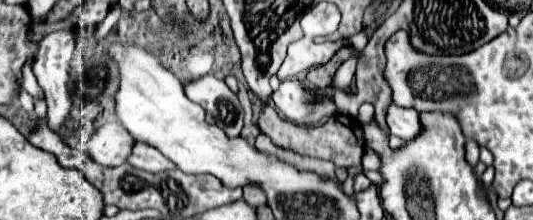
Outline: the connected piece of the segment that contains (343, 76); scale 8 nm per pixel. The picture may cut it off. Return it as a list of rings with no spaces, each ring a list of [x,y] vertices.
[[[349,59],[337,69],[337,75],[335,75],[335,87],[337,89],[345,89],[351,85],[351,81],[355,77],[355,65],[357,65],[357,59]]]

